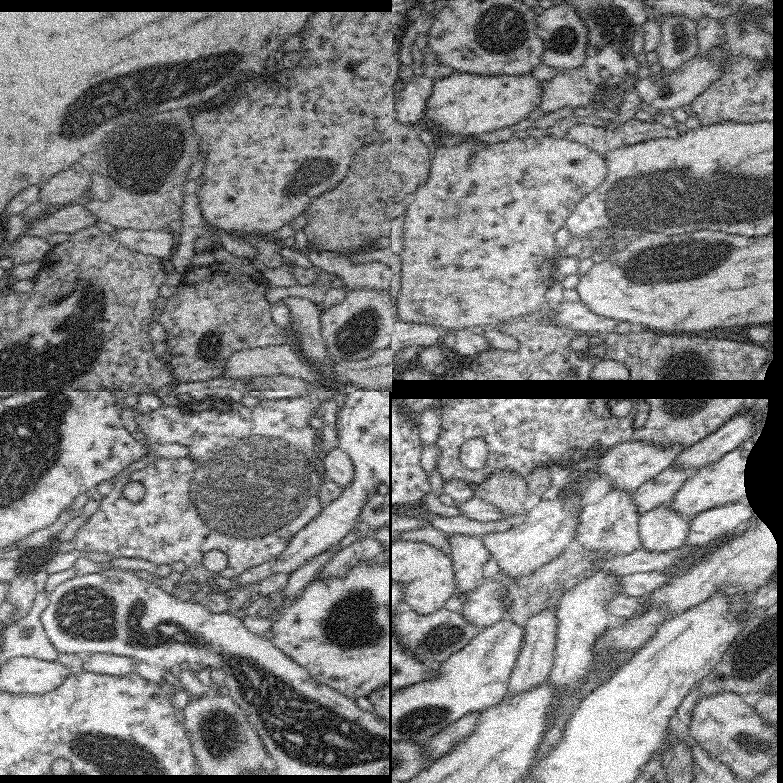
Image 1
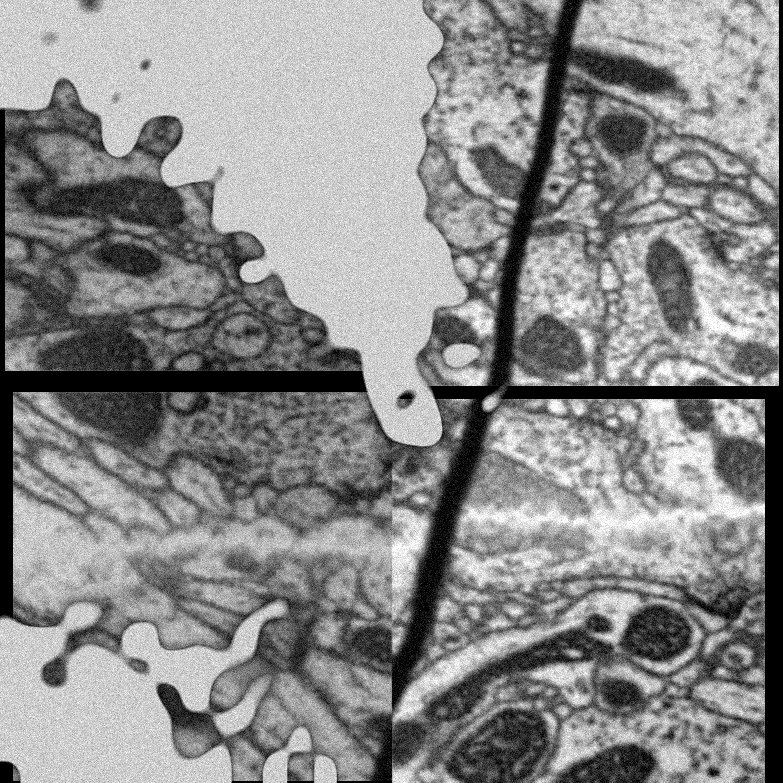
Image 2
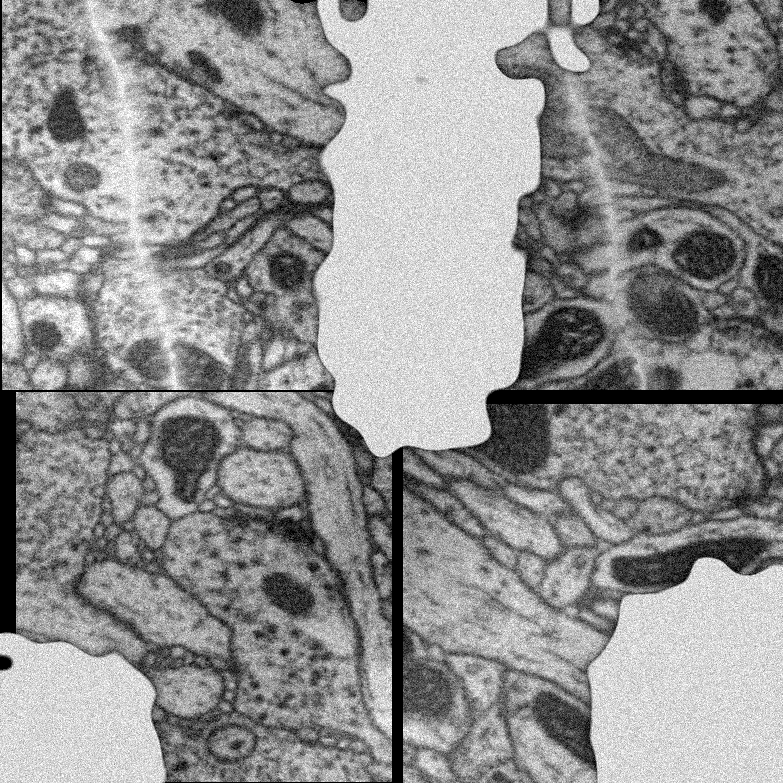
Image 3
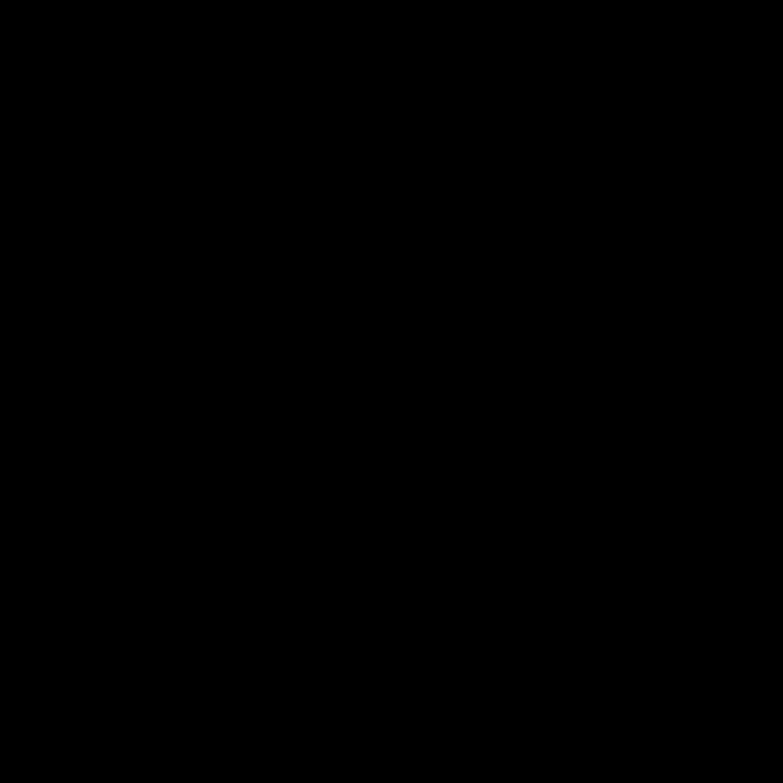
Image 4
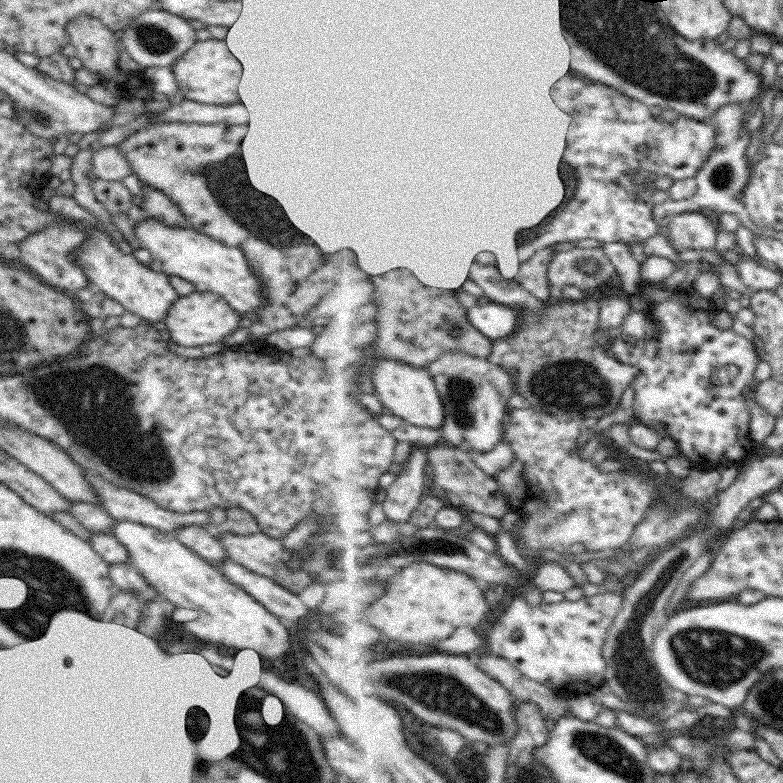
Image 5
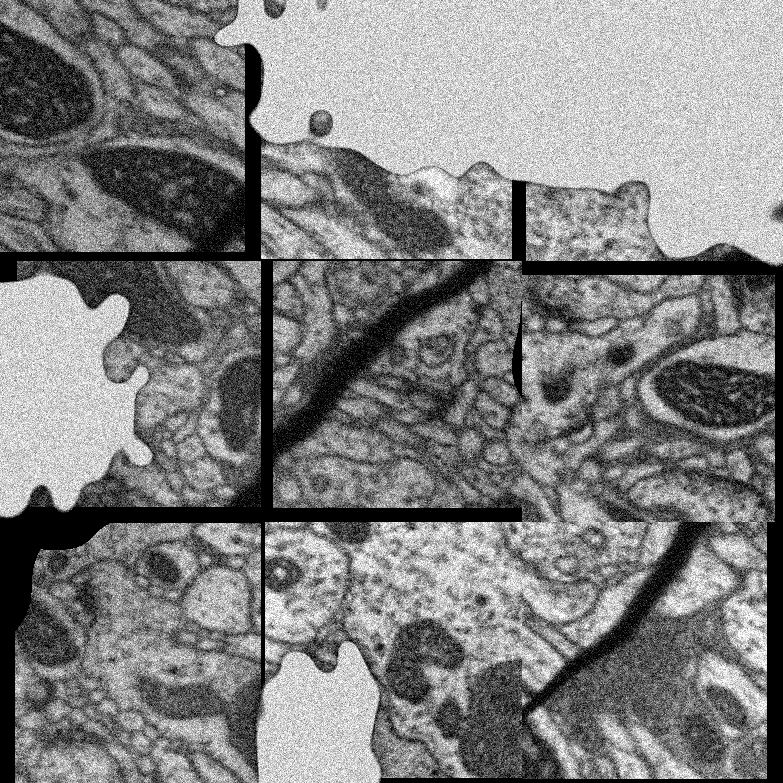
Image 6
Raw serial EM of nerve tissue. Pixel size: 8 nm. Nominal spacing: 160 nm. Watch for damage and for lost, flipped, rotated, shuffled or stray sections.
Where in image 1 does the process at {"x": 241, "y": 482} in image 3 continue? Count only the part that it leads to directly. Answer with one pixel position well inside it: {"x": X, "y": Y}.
{"x": 464, "y": 104}

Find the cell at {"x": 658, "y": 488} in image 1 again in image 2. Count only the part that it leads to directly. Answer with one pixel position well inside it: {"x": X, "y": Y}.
{"x": 180, "y": 510}

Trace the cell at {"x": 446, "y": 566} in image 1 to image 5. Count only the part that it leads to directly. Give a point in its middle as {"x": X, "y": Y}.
{"x": 423, "y": 604}

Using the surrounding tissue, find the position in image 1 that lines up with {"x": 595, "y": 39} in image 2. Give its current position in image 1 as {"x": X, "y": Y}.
{"x": 167, "y": 62}

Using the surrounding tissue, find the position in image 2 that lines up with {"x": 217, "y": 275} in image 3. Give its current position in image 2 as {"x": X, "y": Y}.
{"x": 586, "y": 256}

